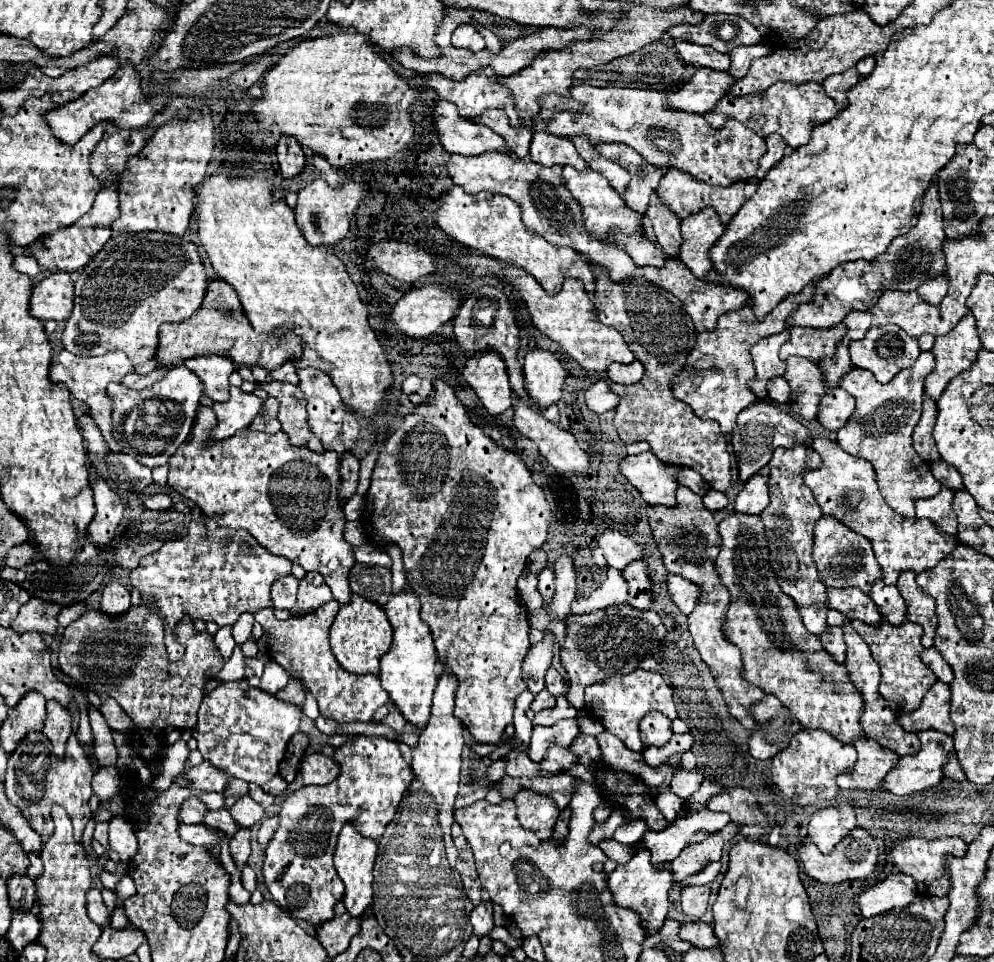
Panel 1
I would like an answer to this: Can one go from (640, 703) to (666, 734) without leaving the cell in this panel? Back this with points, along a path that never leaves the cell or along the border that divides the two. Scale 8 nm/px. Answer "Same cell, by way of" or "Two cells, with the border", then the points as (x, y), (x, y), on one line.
Two cells, with the border (645, 747), (642, 744), (639, 731), (642, 718), (650, 712), (660, 711), (671, 721)

